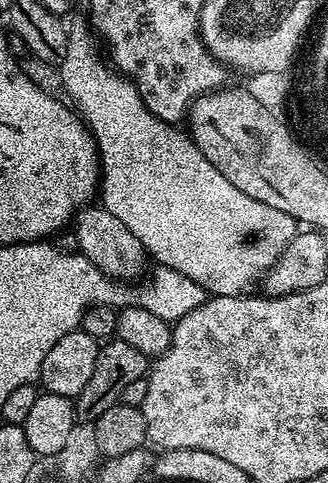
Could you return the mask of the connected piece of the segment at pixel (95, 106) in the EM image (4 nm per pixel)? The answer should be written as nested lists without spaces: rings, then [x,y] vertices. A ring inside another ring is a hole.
[[[85,18],[76,19],[68,28],[68,42],[67,52],[63,56],[58,65],[60,71],[60,82],[65,92],[72,98],[71,103],[77,108],[77,111],[82,115],[84,122],[87,124],[89,131],[93,135],[93,140],[96,141],[97,152],[100,154],[100,187],[98,189],[98,196],[101,207],[107,210],[108,213],[113,214],[118,222],[122,222],[124,226],[142,244],[145,253],[154,261],[159,267],[178,270],[180,274],[185,274],[186,277],[191,278],[194,282],[198,282],[208,293],[212,296],[236,296],[245,293],[255,281],[256,283],[263,277],[264,273],[268,271],[270,266],[277,261],[277,258],[284,252],[286,246],[293,240],[298,231],[298,222],[285,214],[282,210],[277,210],[274,206],[267,206],[264,202],[255,201],[248,194],[243,194],[238,186],[234,186],[232,182],[204,154],[202,150],[198,150],[192,138],[179,127],[168,124],[165,120],[158,118],[155,114],[149,111],[145,103],[142,102],[141,95],[133,86],[132,81],[123,77],[114,68],[110,67],[92,48],[91,42],[88,40],[88,32],[90,33],[89,21]]]

